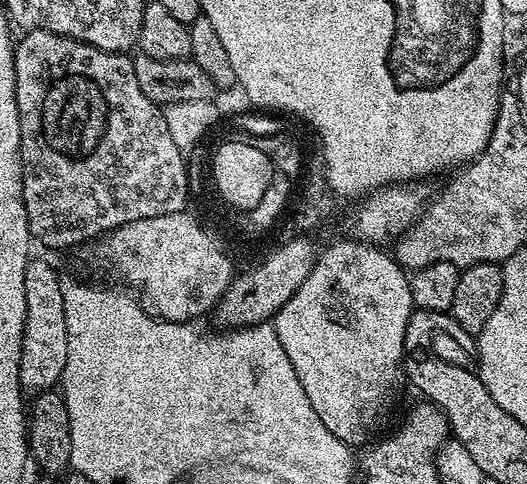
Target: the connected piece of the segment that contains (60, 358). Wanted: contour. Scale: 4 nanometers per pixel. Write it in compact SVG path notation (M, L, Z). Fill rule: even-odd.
M30 258L23 278L27 294L27 318L23 326L23 346L19 358L19 378L26 393L52 389L67 366L67 314L63 314L62 277L45 260Z

